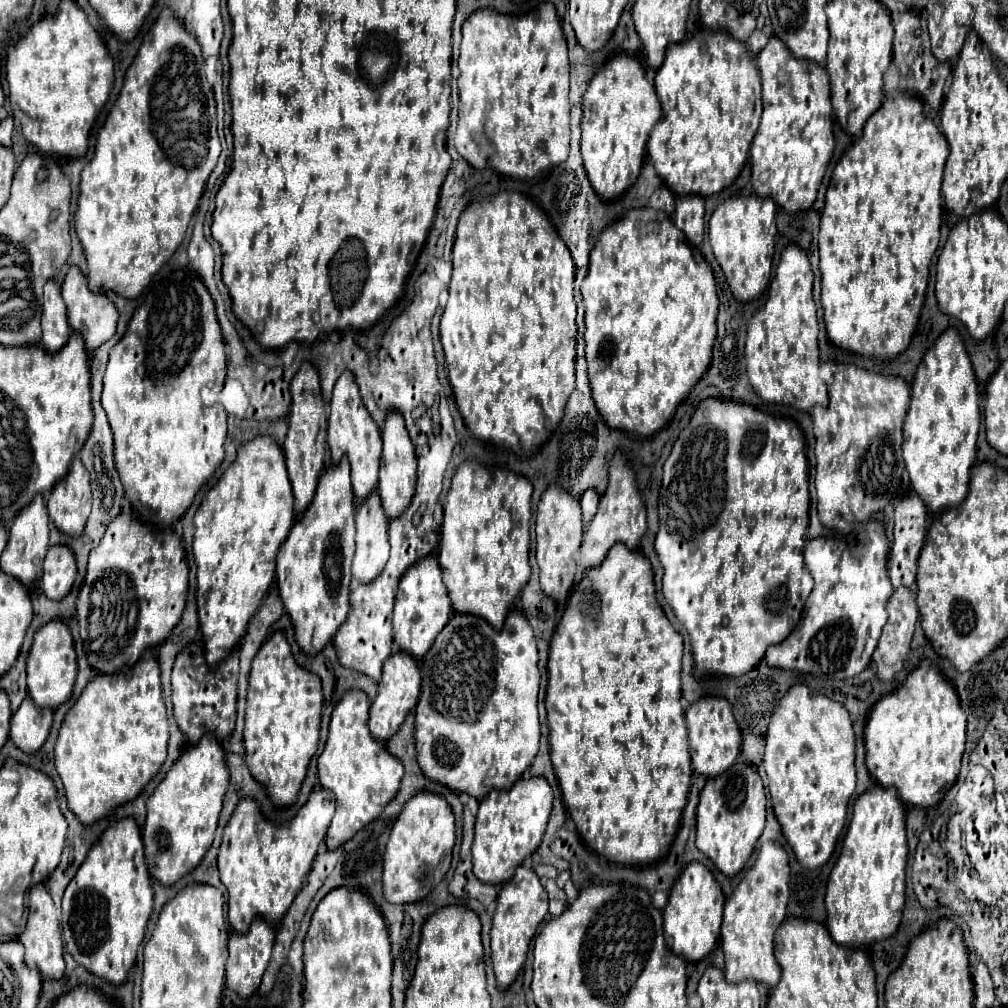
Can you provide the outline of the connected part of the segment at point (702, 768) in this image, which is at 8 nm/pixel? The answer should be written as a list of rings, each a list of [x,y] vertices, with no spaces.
[[[702,696],[690,708],[686,710],[686,726],[688,726],[688,742],[690,742],[690,756],[692,756],[692,768],[704,776],[714,778],[716,774],[722,774],[736,762],[736,756],[740,752],[742,734],[734,720],[732,706],[722,696]]]

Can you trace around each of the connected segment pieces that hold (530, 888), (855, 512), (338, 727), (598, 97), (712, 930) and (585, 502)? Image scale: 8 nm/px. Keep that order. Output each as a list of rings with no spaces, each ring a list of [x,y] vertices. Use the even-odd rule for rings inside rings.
[[[520,866],[516,874],[502,884],[498,892],[498,906],[492,920],[492,964],[496,974],[496,984],[500,990],[506,990],[518,976],[520,968],[524,966],[526,952],[530,946],[532,936],[538,930],[538,924],[544,920],[548,912],[548,896],[544,886],[540,884],[540,878],[534,870],[528,870]]]
[[[828,360],[820,366],[820,376],[828,386],[830,402],[822,414],[814,418],[816,436],[816,492],[820,522],[842,534],[864,522],[874,510],[882,510],[902,486],[902,422],[910,406],[910,386],[900,376],[882,376],[852,364]]]
[[[348,690],[344,694],[344,698],[336,704],[332,716],[330,716],[330,732],[328,732],[328,740],[324,746],[324,752],[318,758],[318,780],[324,788],[332,790],[336,796],[336,814],[332,818],[332,824],[328,828],[326,834],[326,846],[332,850],[336,846],[340,846],[342,842],[346,842],[348,838],[352,838],[352,834],[356,834],[358,830],[362,830],[372,818],[380,816],[384,806],[394,798],[394,794],[400,788],[400,780],[404,774],[404,766],[402,762],[392,756],[388,752],[388,748],[378,742],[370,730],[368,730],[368,708],[370,708],[370,700],[362,690]]]
[[[616,54],[588,82],[582,100],[582,158],[586,174],[604,200],[620,196],[636,182],[646,154],[646,140],[660,118],[660,102],[644,64],[632,54]]]
[[[700,862],[686,864],[670,890],[668,904],[664,908],[664,940],[668,942],[668,948],[684,956],[686,960],[692,962],[702,960],[718,944],[722,908],[724,908],[724,894],[718,882],[714,880],[712,872]]]
[[[594,488],[586,490],[586,492],[580,496],[584,524],[588,524],[588,522],[594,518],[594,514],[596,514],[596,510],[598,510],[598,502],[600,502],[600,494],[598,494]]]

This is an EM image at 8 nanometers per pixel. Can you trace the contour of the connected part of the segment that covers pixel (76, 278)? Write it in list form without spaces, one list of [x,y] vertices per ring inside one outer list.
[[[70,266],[64,284],[62,284],[62,298],[68,308],[68,322],[70,326],[84,336],[86,348],[92,352],[106,340],[110,340],[116,334],[116,322],[118,322],[118,312],[112,300],[108,298],[106,292],[92,292],[88,288],[88,278],[82,274],[78,266]]]

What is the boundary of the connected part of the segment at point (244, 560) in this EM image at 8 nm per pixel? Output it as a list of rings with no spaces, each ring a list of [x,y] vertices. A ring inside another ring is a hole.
[[[260,436],[238,448],[236,462],[222,474],[218,484],[208,490],[194,516],[194,558],[198,566],[198,618],[204,636],[204,652],[208,664],[216,664],[240,642],[248,620],[268,592],[274,570],[276,552],[294,522],[294,496],[286,474],[284,454],[270,436]]]

